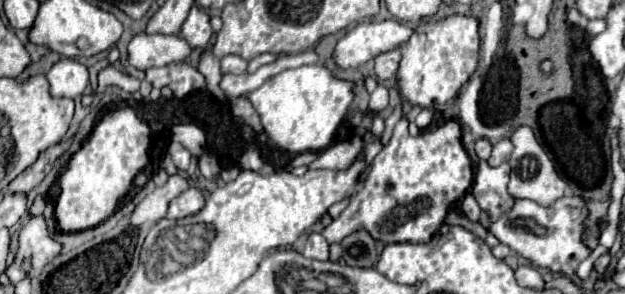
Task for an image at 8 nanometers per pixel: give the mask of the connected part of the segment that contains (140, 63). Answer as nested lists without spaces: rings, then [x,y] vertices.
[[[136,34],[128,44],[128,62],[136,70],[148,70],[152,66],[166,66],[184,60],[190,54],[190,46],[176,34]]]

